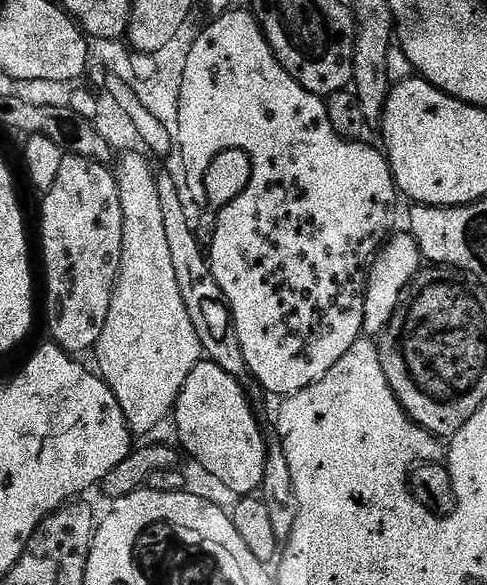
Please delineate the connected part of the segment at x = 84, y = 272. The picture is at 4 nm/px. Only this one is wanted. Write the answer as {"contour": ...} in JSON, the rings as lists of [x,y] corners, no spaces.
{"contour":[[[65,155],[62,159],[61,168],[56,175],[53,188],[44,194],[45,202],[41,205],[41,229],[45,233],[65,232],[65,237],[49,237],[45,241],[45,277],[49,280],[49,293],[53,296],[53,302],[49,305],[49,333],[52,340],[60,349],[74,355],[82,355],[88,351],[96,350],[97,341],[103,335],[103,327],[107,323],[107,315],[111,311],[111,299],[117,286],[117,276],[121,270],[121,237],[123,233],[123,207],[119,199],[119,187],[113,174],[113,169],[108,164],[101,164],[91,158],[76,155]]]}

